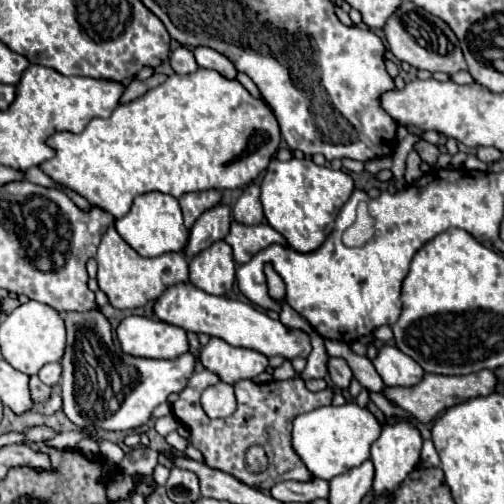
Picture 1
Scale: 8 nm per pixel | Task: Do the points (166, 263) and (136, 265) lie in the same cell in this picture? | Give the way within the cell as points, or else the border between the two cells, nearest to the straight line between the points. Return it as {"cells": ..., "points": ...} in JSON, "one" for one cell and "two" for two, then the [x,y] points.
{"cells":"one","points":[[156,268],[143,273]]}

